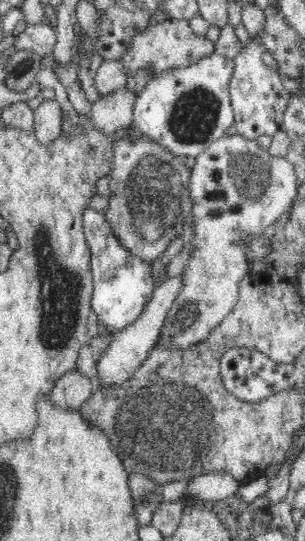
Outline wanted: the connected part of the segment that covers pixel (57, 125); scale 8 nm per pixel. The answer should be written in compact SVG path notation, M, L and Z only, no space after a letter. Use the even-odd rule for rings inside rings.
M44 99L34 109L34 132L41 141L47 143L57 138L62 129L63 110L54 99Z

